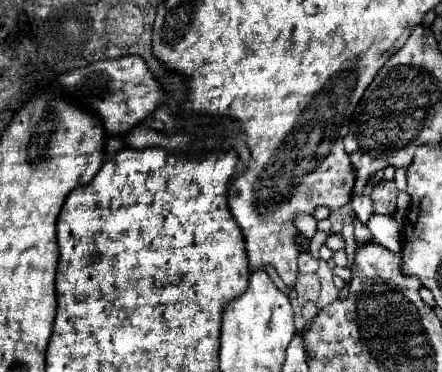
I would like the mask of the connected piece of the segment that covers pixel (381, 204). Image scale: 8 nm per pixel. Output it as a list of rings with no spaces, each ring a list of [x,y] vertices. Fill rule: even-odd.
[[[383,180],[381,184],[375,186],[371,192],[371,200],[375,206],[375,214],[393,214],[395,212],[395,198],[397,198],[397,186],[395,182]]]

